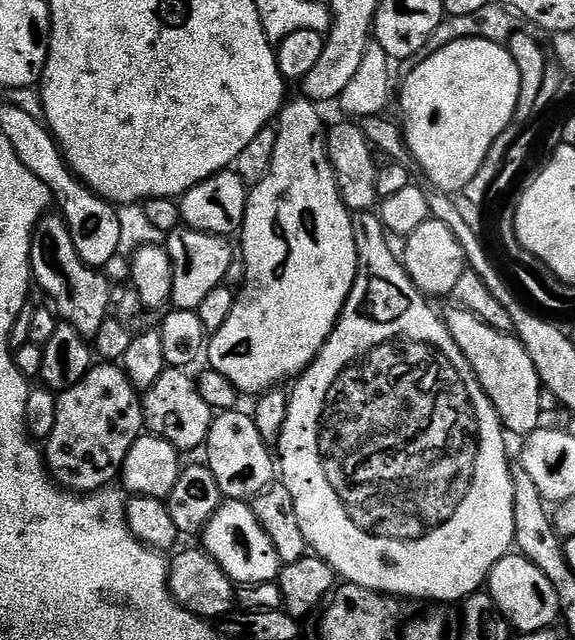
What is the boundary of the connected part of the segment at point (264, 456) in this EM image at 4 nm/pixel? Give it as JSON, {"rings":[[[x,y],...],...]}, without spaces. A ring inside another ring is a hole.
{"rings":[[[222,410],[215,415],[204,445],[204,463],[212,470],[216,486],[220,486],[226,500],[253,501],[276,480],[276,456],[271,445],[256,430],[256,422],[249,411]]]}

